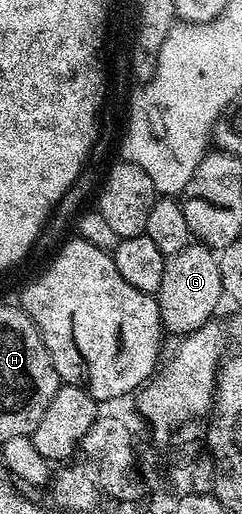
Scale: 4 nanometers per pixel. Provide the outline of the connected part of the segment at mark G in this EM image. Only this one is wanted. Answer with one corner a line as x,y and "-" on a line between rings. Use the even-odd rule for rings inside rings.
191,244
185,250
181,250
179,254
169,255
164,264
164,280
160,280
160,288
156,297
162,325
169,333
171,330
172,333
178,334
177,336
185,336
203,326
205,322
211,321
215,317
214,308
218,301
223,301
224,298
215,251
211,250
209,246

